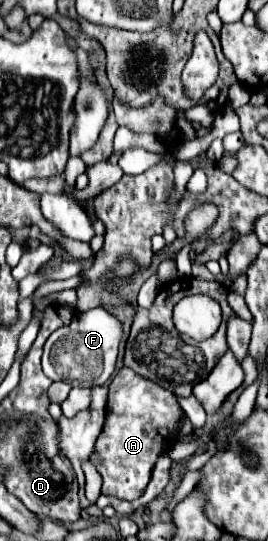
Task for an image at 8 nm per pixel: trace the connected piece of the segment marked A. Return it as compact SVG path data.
M122 367L110 383L106 423L96 441L96 449L102 459L98 467L104 479L102 493L126 501L138 499L150 481L156 457L162 451L168 451L168 447L176 441L172 433L180 417L182 409L172 391L142 379L128 367Z

